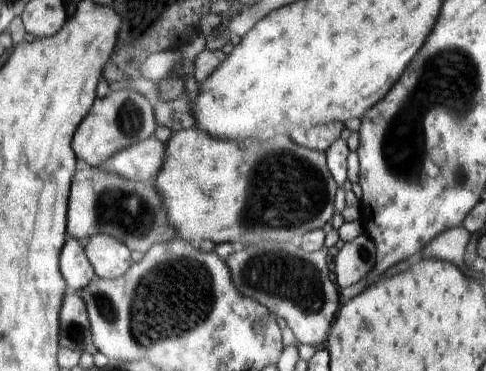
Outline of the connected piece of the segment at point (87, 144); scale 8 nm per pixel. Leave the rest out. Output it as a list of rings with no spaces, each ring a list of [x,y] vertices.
[[[134,89],[113,90],[103,98],[97,97],[89,115],[73,137],[72,146],[78,161],[85,161],[90,167],[96,168],[121,149],[150,138],[156,131],[154,112],[144,96]]]

